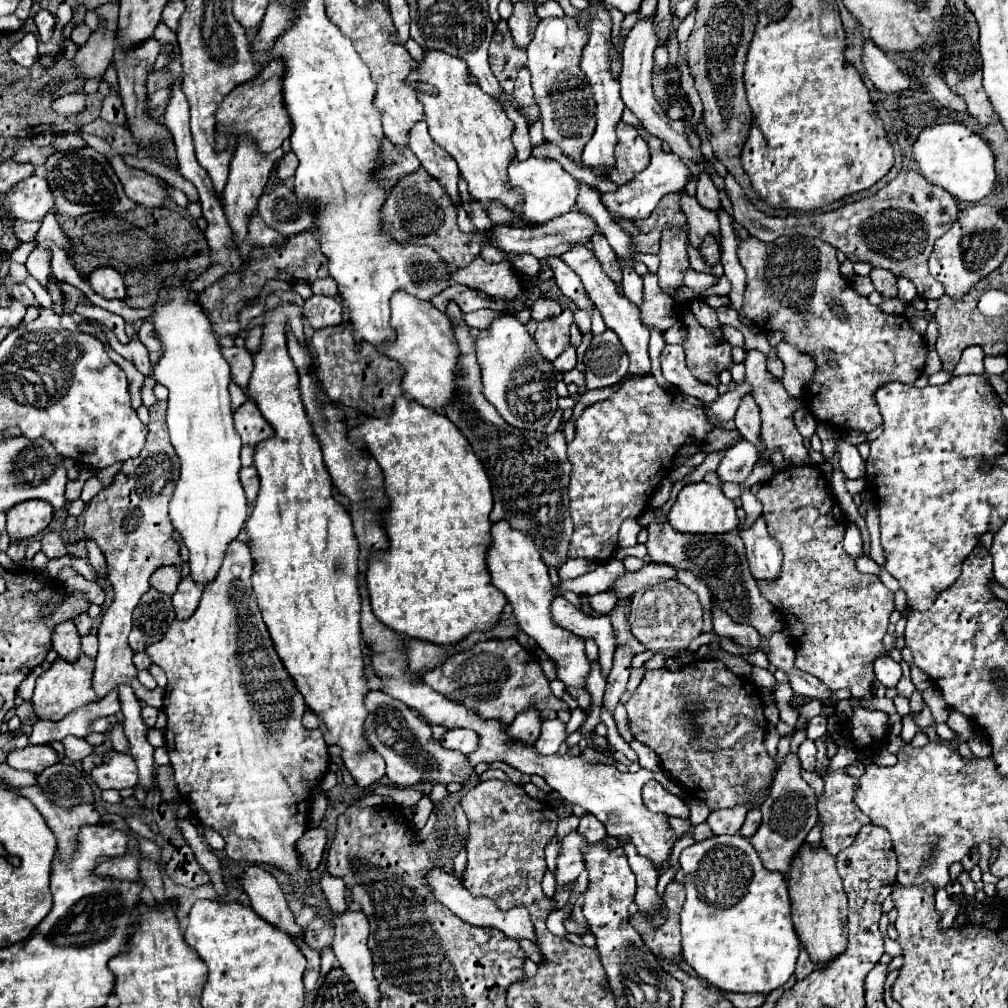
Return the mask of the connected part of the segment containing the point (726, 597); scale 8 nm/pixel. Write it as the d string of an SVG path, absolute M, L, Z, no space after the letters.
M651 522L647 526L649 540L647 540L647 554L651 562L657 564L667 564L675 570L691 570L691 572L701 572L699 580L709 588L711 596L715 602L721 606L725 614L733 618L737 624L749 624L753 626L759 634L761 640L759 650L767 652L767 638L773 632L781 630L781 614L765 600L759 596L757 582L749 570L747 558L745 558L745 546L737 530L725 532L725 534L679 534L669 524L661 522Z

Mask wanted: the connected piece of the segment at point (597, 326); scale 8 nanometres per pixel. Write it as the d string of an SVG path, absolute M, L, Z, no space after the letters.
M591 304L589 312L591 312L591 336L595 336L597 332L603 332L607 326L605 326L605 322L603 322L603 318L601 318L601 314L599 314L595 304Z

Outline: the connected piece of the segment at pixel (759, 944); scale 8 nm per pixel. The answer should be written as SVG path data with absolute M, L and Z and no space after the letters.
M741 834L713 836L681 852L679 864L685 872L687 900L681 910L681 948L685 962L707 982L723 992L763 992L783 986L795 970L801 940L791 922L787 882L781 872L765 870L749 838Z

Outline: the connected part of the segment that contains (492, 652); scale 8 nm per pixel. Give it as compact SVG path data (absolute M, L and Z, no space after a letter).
M515 638L477 642L469 650L453 654L441 666L423 672L421 680L445 698L475 710L475 714L483 720L499 720L507 726L519 712L529 708L537 712L569 710L561 698L553 696L549 680L543 674L539 662L535 662Z

